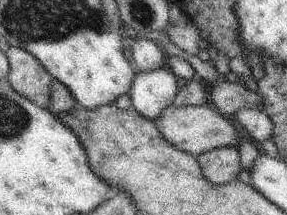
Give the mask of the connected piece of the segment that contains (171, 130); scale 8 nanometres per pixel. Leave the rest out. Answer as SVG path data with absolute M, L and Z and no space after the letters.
M206 101L199 106L181 105L181 107L175 107L172 102L163 109L163 113L157 119L153 119L153 123L163 139L167 139L175 149L189 153L193 157L227 145L239 147L239 137L237 137L239 134L232 126L229 117L223 116L214 105Z

